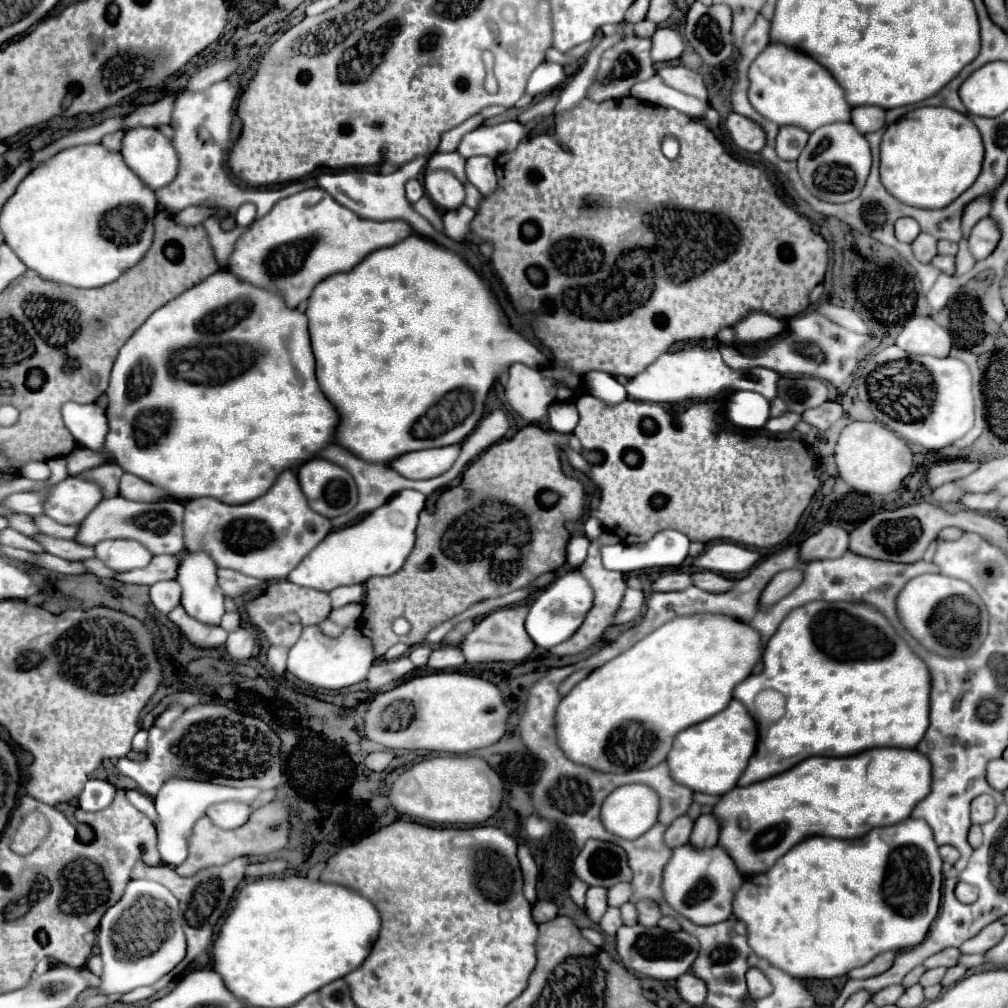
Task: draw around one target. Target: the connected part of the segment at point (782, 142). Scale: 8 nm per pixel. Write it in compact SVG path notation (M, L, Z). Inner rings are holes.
M782 127L776 137L776 153L784 161L796 161L808 141L808 133L798 127Z

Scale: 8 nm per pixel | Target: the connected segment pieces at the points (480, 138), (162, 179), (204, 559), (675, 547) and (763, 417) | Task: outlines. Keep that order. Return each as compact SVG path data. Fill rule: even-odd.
M506 121L498 125L480 125L466 133L458 145L458 153L468 159L474 155L498 157L504 151L516 149L516 145L528 135L528 129L518 121Z
M128 129L122 139L120 155L146 187L160 189L176 177L176 151L170 139L156 129Z
M202 551L186 553L178 569L178 583L182 587L180 605L192 619L204 625L220 625L220 617L224 615L224 595L216 583L216 569L216 563Z
M664 529L646 543L604 545L600 547L604 567L620 573L630 573L648 567L678 567L688 555L690 539L676 531Z
M734 391L726 397L724 423L740 429L762 429L770 417L768 399L754 391Z

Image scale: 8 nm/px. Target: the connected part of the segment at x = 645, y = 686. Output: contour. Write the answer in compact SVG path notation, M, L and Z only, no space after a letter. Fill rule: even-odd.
M692 615L672 619L646 635L628 651L594 669L560 701L554 723L558 747L568 759L572 759L572 763L580 763L604 773L650 769L666 759L676 733L706 721L730 703L732 689L750 675L758 657L760 635L752 627L738 623L732 617Z

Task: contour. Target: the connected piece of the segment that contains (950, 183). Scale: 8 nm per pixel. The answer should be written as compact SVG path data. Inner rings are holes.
M920 107L888 125L880 143L880 181L902 203L922 209L940 209L960 197L980 175L982 137L976 125L948 107Z

